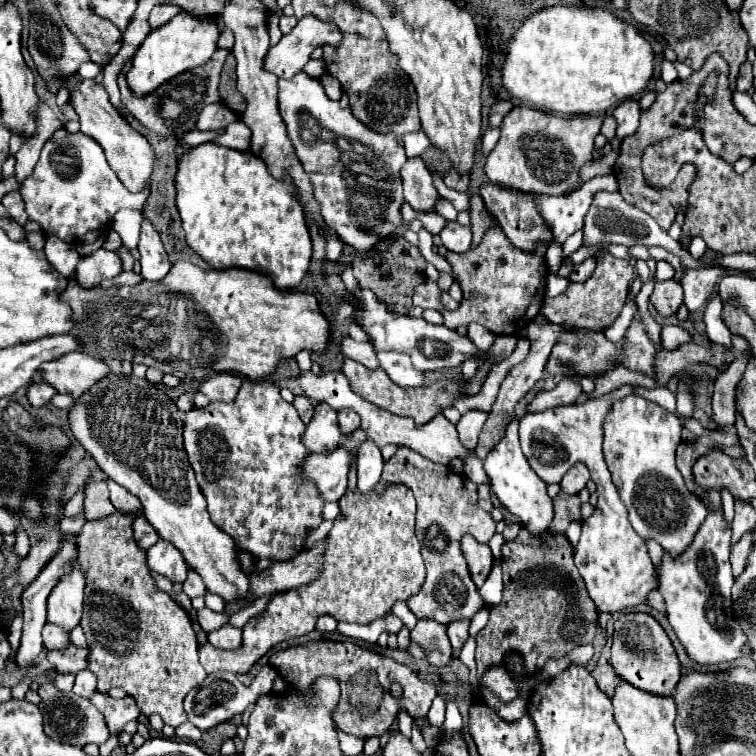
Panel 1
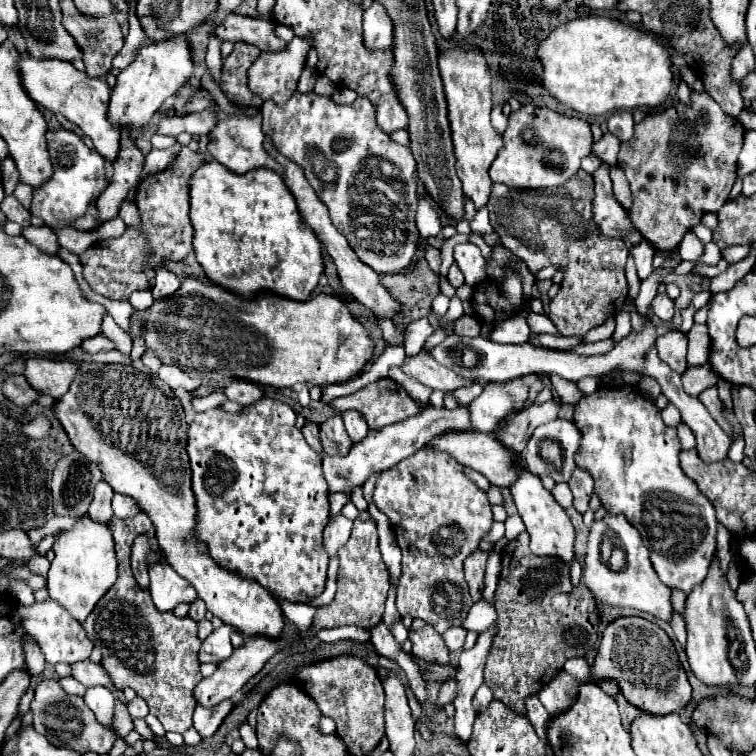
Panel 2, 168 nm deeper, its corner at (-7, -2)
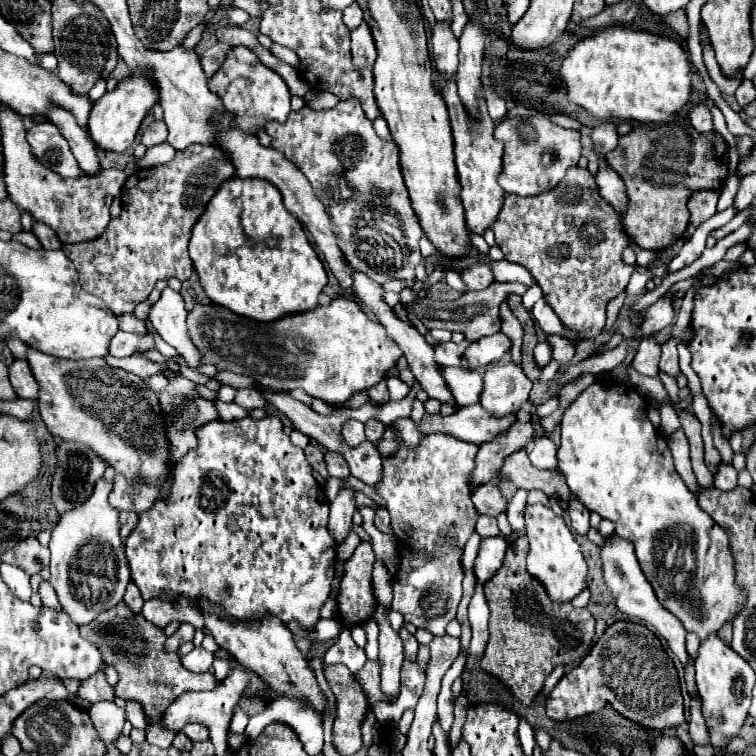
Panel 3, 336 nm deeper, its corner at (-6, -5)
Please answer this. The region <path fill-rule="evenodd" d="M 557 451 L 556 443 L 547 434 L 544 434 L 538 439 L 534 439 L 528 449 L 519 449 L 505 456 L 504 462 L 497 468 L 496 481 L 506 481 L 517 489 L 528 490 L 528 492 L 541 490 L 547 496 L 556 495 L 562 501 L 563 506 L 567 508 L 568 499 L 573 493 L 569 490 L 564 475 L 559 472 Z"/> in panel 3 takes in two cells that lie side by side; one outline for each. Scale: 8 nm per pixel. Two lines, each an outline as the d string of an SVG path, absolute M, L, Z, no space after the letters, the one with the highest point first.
M544 434L528 446L527 456L532 466L540 470L559 472L558 447Z
M519 449L505 456L504 462L497 468L496 481L506 481L528 492L541 490L547 496L556 495L567 508L568 499L573 493L562 472L537 469L530 463L527 452L528 449Z

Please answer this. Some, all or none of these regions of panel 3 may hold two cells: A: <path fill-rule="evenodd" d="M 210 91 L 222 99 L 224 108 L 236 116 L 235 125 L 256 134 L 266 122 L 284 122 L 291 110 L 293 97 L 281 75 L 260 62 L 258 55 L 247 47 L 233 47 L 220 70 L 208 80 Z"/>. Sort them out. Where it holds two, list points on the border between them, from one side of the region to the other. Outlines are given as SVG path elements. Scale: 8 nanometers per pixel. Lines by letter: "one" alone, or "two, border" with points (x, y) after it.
A: one

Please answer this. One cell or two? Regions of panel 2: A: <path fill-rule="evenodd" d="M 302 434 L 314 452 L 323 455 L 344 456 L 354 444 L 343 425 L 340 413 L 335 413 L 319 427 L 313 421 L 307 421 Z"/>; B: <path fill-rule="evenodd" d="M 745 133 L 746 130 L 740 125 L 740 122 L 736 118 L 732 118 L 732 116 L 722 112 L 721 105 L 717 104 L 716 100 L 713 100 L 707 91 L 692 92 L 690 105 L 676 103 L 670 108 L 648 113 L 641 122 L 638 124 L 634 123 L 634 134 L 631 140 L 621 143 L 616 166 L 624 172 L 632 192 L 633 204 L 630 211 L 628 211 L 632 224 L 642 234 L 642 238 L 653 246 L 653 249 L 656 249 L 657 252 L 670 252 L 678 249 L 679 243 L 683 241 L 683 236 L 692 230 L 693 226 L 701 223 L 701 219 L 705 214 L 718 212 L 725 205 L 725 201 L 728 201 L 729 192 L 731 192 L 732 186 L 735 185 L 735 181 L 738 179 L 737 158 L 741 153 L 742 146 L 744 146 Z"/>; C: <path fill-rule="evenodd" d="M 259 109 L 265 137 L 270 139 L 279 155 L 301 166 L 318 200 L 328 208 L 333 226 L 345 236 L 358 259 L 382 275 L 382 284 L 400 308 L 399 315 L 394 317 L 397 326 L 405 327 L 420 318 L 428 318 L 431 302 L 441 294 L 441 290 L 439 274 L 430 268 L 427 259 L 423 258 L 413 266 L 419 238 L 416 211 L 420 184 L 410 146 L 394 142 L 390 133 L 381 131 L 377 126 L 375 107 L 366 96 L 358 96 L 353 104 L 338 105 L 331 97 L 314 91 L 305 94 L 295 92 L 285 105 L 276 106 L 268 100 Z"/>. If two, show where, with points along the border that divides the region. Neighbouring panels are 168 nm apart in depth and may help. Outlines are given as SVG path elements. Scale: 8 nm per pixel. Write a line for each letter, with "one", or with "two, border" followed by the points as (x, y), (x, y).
A: two, border (320, 427), (318, 430), (319, 439), (324, 454)
B: one
C: two, border (412, 265), (406, 270), (382, 275)

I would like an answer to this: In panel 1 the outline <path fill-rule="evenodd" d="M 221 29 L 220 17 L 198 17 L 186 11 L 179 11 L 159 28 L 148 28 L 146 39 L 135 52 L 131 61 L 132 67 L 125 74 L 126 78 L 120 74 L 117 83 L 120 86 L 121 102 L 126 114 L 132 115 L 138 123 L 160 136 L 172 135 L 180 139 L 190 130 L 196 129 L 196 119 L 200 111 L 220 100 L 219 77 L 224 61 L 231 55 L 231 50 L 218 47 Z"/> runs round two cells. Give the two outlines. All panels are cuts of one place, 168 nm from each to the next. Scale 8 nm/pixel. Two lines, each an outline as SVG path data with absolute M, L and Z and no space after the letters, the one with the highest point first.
M179 11L159 28L148 28L146 39L135 52L132 67L125 74L127 86L130 86L137 97L145 96L154 93L154 90L165 85L171 78L178 77L178 74L206 64L217 50L221 29L220 17L198 17L186 11Z
M217 47L213 57L210 57L206 64L178 74L178 77L171 78L170 81L165 82L165 85L154 90L154 93L141 97L134 94L130 86L127 86L126 78L120 74L117 84L120 86L121 102L126 114L132 115L138 123L160 136L172 135L180 139L190 130L196 129L196 119L202 109L209 104L219 102L219 77L221 77L224 61L230 55L231 50Z

